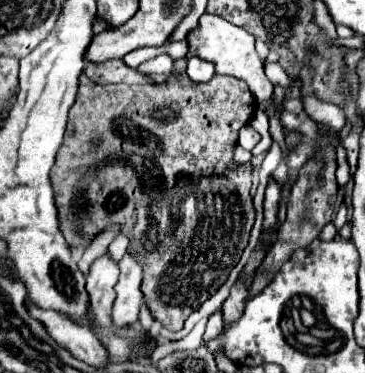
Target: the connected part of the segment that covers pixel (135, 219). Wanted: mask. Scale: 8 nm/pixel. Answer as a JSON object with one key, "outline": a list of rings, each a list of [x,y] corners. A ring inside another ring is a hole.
{"outline":[[[185,72],[169,78],[165,84],[145,84],[145,86],[127,86],[127,84],[97,84],[89,80],[85,74],[79,78],[79,92],[77,92],[77,102],[69,110],[69,120],[67,120],[67,130],[63,138],[63,146],[57,152],[57,160],[51,170],[51,184],[55,190],[55,204],[59,210],[59,220],[61,220],[61,232],[69,246],[85,246],[97,232],[111,224],[121,224],[121,232],[129,236],[129,252],[137,256],[137,260],[143,264],[143,284],[141,290],[145,294],[145,302],[155,316],[165,328],[177,332],[183,328],[185,320],[193,310],[197,310],[207,298],[211,298],[221,284],[227,282],[231,270],[237,266],[247,242],[249,242],[249,232],[253,228],[255,220],[255,208],[251,202],[251,168],[247,164],[237,164],[233,160],[233,150],[237,146],[237,134],[239,128],[249,122],[253,116],[257,104],[253,94],[249,94],[249,88],[245,82],[233,78],[233,76],[213,76],[209,82],[193,82]],[[203,238],[209,238],[211,246],[197,246],[203,244]]]}

